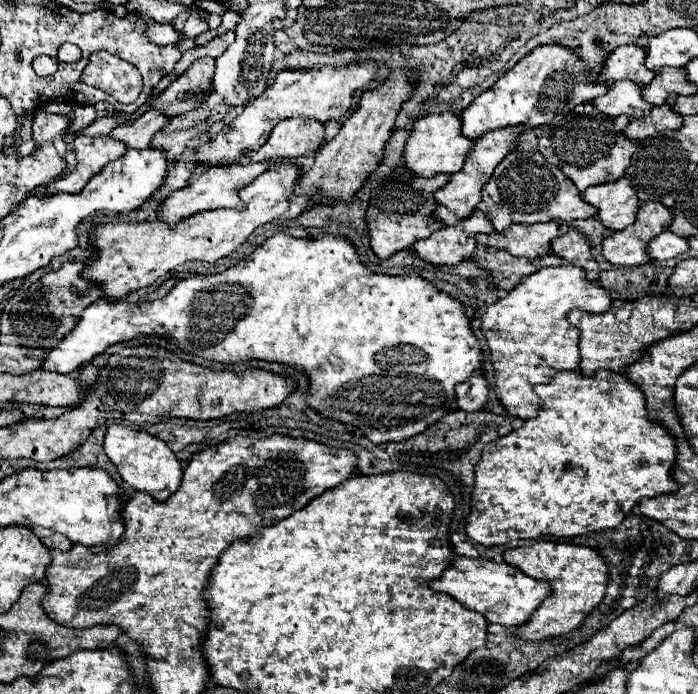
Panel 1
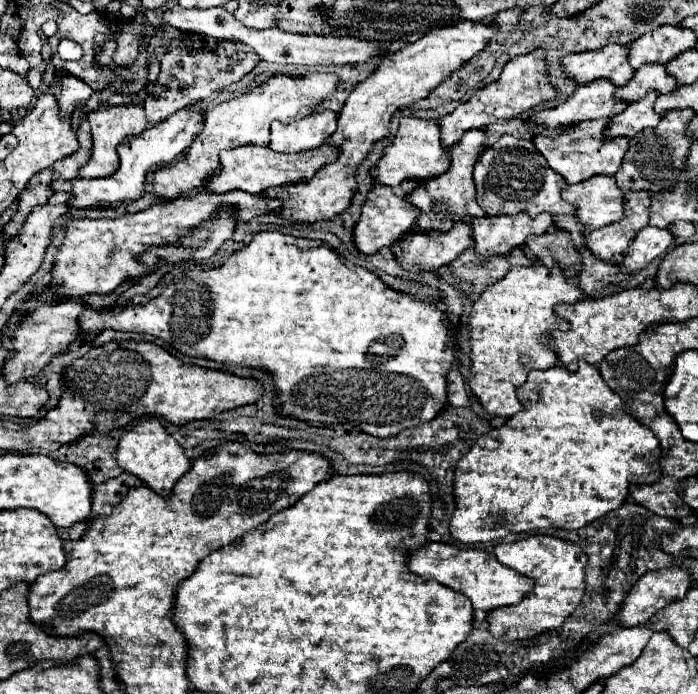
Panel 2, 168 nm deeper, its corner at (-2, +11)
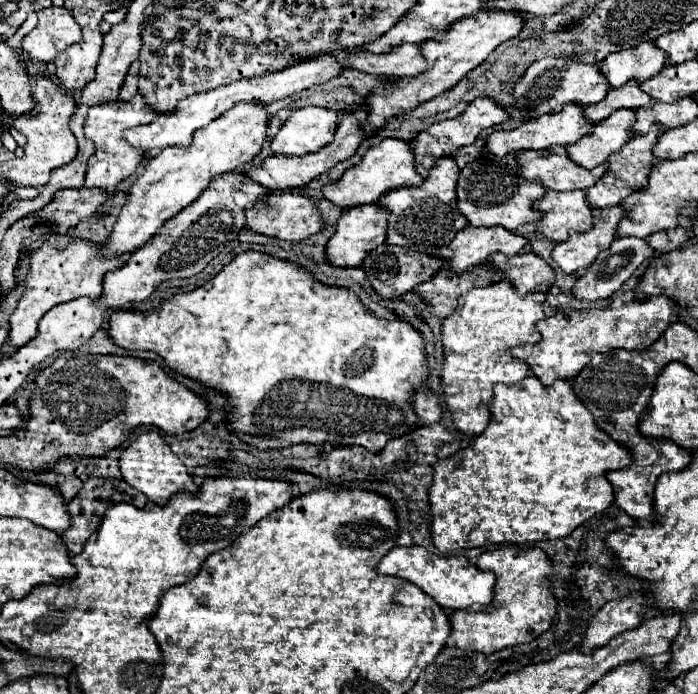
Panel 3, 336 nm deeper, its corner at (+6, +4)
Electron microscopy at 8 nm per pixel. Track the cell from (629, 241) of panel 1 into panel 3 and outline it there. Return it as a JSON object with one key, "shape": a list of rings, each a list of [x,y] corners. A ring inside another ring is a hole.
{"shape":[[[622,204],[596,210],[594,228],[582,234],[574,232],[566,242],[556,244],[552,258],[568,274],[588,268],[588,264],[592,264],[592,260],[596,260],[596,256],[602,250],[610,248],[622,218],[624,218]]]}

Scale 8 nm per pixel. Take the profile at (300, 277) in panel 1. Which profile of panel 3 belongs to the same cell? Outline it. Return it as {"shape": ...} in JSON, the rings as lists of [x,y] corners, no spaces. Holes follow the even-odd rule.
{"shape":[[[248,250],[244,254],[238,254],[230,264],[226,264],[212,278],[212,282],[208,286],[202,286],[202,288],[196,288],[196,290],[184,292],[184,294],[174,294],[172,298],[162,302],[154,310],[146,310],[146,312],[118,310],[118,312],[114,312],[110,318],[108,332],[110,332],[110,336],[114,336],[112,340],[118,346],[128,348],[128,350],[154,350],[178,374],[190,376],[190,378],[202,382],[204,386],[212,386],[212,388],[218,388],[224,394],[228,394],[230,406],[232,406],[228,422],[232,426],[232,432],[236,432],[242,440],[252,442],[254,446],[258,446],[262,450],[284,448],[284,446],[292,446],[292,444],[300,444],[300,442],[306,442],[306,444],[332,442],[332,444],[340,444],[340,446],[358,444],[358,446],[364,446],[366,450],[380,452],[388,440],[404,436],[404,434],[412,432],[416,426],[420,426],[420,420],[416,420],[416,412],[412,412],[412,392],[416,392],[416,388],[424,388],[428,374],[430,374],[428,354],[426,354],[422,332],[416,330],[412,324],[408,324],[402,318],[396,318],[396,320],[376,318],[374,314],[370,314],[364,308],[362,300],[352,290],[322,284],[322,282],[314,280],[314,276],[300,264],[282,260],[282,258],[264,254],[264,252]]]}

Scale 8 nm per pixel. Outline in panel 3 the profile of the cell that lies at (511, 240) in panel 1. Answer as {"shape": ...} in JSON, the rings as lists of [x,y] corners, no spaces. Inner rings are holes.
{"shape":[[[462,228],[448,246],[442,246],[434,252],[438,258],[446,258],[454,272],[464,272],[470,266],[486,262],[494,252],[514,256],[522,252],[528,244],[528,238],[514,234],[506,228]]]}

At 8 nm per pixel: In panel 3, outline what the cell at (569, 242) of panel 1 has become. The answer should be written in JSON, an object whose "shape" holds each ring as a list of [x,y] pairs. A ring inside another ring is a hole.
{"shape":[[[520,252],[516,256],[492,254],[490,262],[506,272],[506,278],[524,296],[528,292],[546,292],[554,280],[554,268],[534,252]]]}

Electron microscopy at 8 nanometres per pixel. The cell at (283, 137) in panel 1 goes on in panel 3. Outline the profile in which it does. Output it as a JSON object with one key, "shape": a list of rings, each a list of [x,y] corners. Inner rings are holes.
{"shape":[[[300,108],[270,140],[270,150],[284,156],[304,156],[318,152],[318,148],[334,138],[336,126],[338,114],[334,110]]]}

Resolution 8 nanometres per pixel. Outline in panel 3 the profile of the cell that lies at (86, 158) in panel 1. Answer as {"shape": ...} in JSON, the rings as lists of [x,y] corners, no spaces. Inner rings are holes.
{"shape":[[[138,94],[130,102],[106,102],[100,106],[94,106],[88,110],[88,118],[84,122],[84,134],[88,140],[96,144],[96,152],[88,160],[88,172],[86,172],[86,186],[88,188],[104,188],[104,190],[114,190],[124,178],[134,174],[136,166],[142,162],[142,154],[126,144],[122,138],[122,132],[126,128],[134,128],[138,124],[150,124],[154,120],[156,112],[148,108]]]}

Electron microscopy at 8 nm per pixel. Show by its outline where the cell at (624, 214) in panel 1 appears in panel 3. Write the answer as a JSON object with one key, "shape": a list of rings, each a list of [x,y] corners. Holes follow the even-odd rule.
{"shape":[[[546,190],[544,198],[536,202],[536,208],[544,212],[536,230],[554,242],[568,240],[570,232],[588,232],[592,228],[592,206],[584,190],[556,192]]]}

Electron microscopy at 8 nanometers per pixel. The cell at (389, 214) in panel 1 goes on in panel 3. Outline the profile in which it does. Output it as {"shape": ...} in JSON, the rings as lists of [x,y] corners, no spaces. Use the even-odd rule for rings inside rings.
{"shape":[[[380,204],[348,208],[336,224],[336,234],[326,244],[328,260],[334,266],[360,266],[372,248],[386,242],[386,230],[388,230],[388,210],[384,210]]]}

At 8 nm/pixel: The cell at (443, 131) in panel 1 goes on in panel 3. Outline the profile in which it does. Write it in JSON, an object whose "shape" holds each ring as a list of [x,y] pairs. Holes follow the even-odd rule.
{"shape":[[[384,138],[378,146],[372,146],[364,154],[360,164],[346,170],[338,182],[324,186],[324,196],[340,208],[352,208],[356,204],[378,202],[380,196],[384,196],[390,190],[396,190],[402,186],[420,186],[422,182],[424,182],[424,178],[420,178],[420,174],[416,172],[416,166],[414,166],[412,142]]]}

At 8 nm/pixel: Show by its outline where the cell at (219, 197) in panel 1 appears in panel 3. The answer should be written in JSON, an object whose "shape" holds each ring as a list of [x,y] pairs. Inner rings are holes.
{"shape":[[[354,110],[352,114],[344,114],[338,130],[336,130],[336,136],[330,144],[326,144],[324,148],[320,148],[316,154],[306,154],[306,156],[266,156],[262,160],[262,164],[258,166],[252,166],[246,176],[250,176],[252,180],[256,180],[260,186],[264,186],[266,190],[290,190],[290,188],[302,188],[306,186],[310,180],[318,178],[320,174],[328,172],[330,168],[334,168],[338,162],[350,158],[360,142],[364,140],[364,132],[362,132],[362,124],[366,122],[366,112],[362,110]]]}

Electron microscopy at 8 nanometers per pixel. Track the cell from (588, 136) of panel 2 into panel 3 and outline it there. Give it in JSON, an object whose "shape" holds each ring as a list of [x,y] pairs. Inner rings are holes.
{"shape":[[[548,148],[548,152],[524,150],[516,154],[516,160],[524,178],[538,180],[550,190],[588,190],[610,168],[608,162],[594,170],[580,168],[574,160],[568,160],[566,148]]]}

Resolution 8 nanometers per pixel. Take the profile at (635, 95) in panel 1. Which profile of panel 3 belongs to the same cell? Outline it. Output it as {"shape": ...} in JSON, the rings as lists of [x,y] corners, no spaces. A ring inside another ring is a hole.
{"shape":[[[564,104],[564,112],[556,112],[556,114],[548,114],[548,116],[540,116],[536,120],[526,120],[522,126],[508,130],[508,132],[492,132],[486,144],[486,150],[496,154],[496,156],[506,156],[508,152],[518,152],[518,150],[544,150],[548,146],[570,146],[576,140],[580,140],[582,136],[586,136],[588,132],[592,132],[594,122],[590,122],[584,116],[584,108],[580,108],[578,104]]]}

